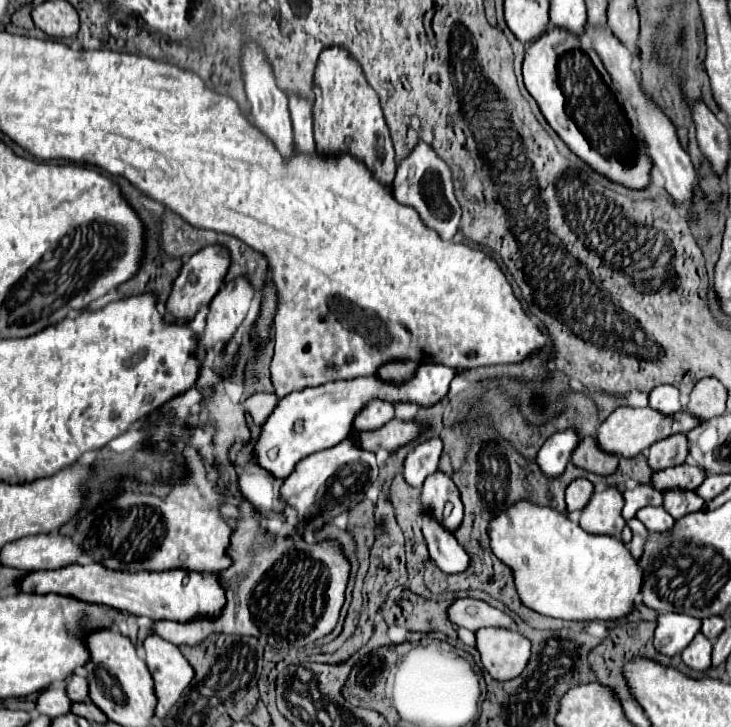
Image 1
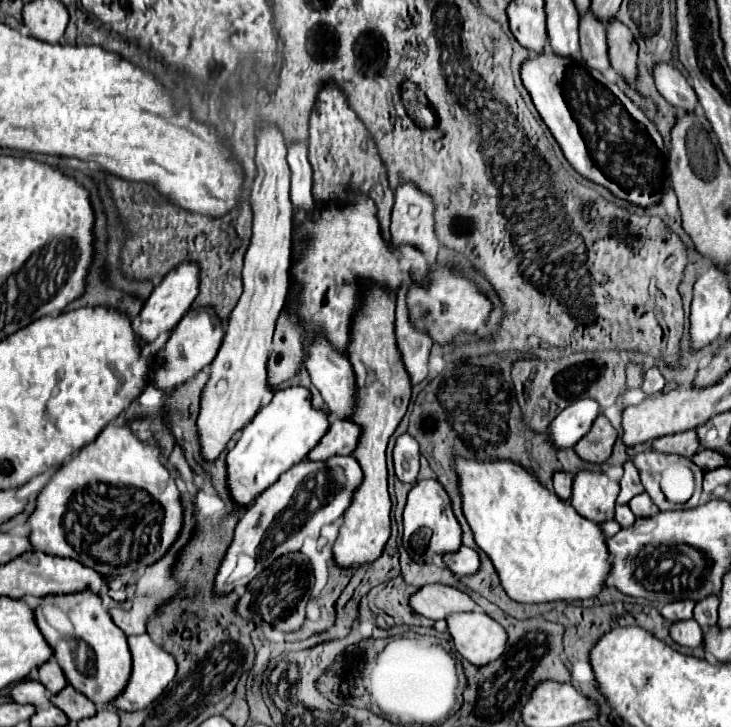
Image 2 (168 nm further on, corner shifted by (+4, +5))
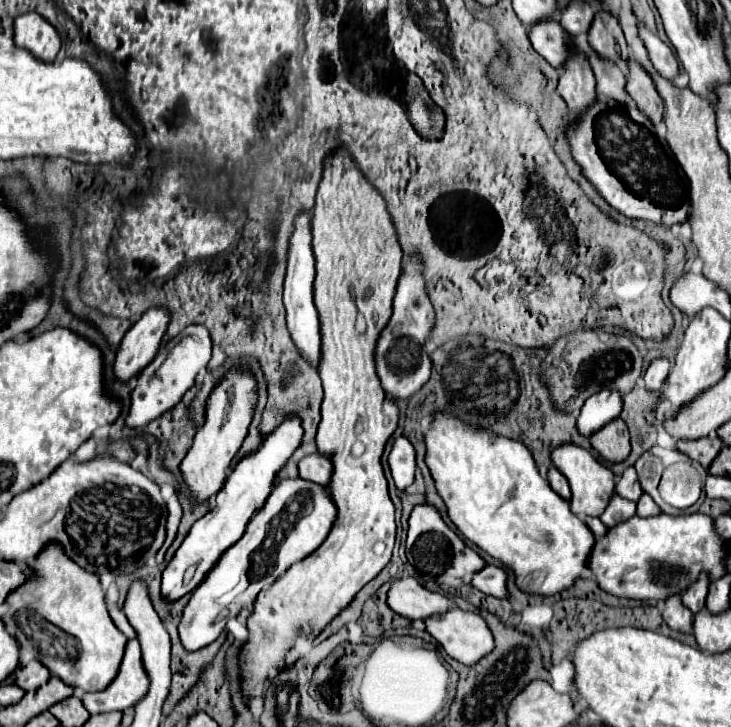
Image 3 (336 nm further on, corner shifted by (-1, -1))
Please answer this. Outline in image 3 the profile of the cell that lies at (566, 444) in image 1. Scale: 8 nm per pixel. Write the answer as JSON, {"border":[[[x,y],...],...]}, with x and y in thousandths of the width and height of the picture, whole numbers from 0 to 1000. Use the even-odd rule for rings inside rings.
{"border":[[[822,536],[819,542],[811,542],[803,547],[803,553],[795,561],[789,589],[798,600],[806,600],[817,594],[830,580],[841,578],[852,564],[852,545],[847,536]]]}

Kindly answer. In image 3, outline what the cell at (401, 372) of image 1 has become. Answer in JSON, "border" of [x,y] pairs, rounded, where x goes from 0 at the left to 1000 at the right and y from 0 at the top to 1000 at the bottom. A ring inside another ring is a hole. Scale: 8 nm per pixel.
{"border":[[[464,206],[464,209],[458,209],[458,212],[456,212],[456,215],[450,215],[450,217],[447,217],[447,220],[445,220],[445,234],[442,234],[442,248],[439,248],[439,253],[436,253],[436,261],[434,261],[434,275],[431,275],[431,286],[428,286],[428,297],[425,297],[425,327],[428,327],[428,330],[425,330],[425,341],[428,341],[428,349],[431,349],[431,424],[434,424],[434,426],[436,426],[436,446],[439,446],[439,448],[436,448],[436,457],[439,457],[439,459],[442,459],[442,481],[439,481],[439,490],[436,490],[436,517],[439,517],[439,523],[442,523],[442,534],[445,534],[445,550],[442,550],[442,558],[439,558],[439,583],[436,583],[436,591],[434,591],[434,622],[439,622],[439,624],[445,624],[445,627],[450,627],[450,630],[453,630],[453,635],[456,635],[456,652],[453,652],[453,663],[450,663],[450,669],[447,669],[447,674],[453,674],[453,685],[456,685],[456,691],[458,691],[458,699],[461,699],[461,715],[458,715],[458,724],[456,724],[456,726],[453,726],[453,732],[450,732],[450,737],[447,737],[447,740],[445,740],[445,746],[442,746],[442,748],[439,748],[439,751],[436,751],[436,754],[434,754],[434,757],[431,757],[431,759],[428,759],[428,762],[423,762],[423,765],[420,765],[420,768],[415,768],[415,770],[412,770],[412,773],[406,773],[406,776],[404,776],[404,779],[398,779],[398,781],[395,781],[395,784],[393,784],[393,787],[390,787],[390,790],[384,790],[384,795],[382,795],[382,801],[376,801],[376,803],[371,803],[371,806],[365,806],[365,809],[363,809],[363,812],[360,812],[360,814],[354,814],[354,820],[352,820],[352,825],[349,825],[349,836],[346,836],[346,842],[343,842],[343,847],[341,847],[341,850],[338,850],[338,867],[341,867],[341,878],[338,878],[338,880],[335,880],[335,883],[332,883],[332,889],[330,889],[330,897],[327,897],[327,924],[330,924],[330,957],[332,957],[332,963],[335,963],[335,968],[338,968],[338,971],[341,971],[341,968],[343,968],[343,963],[352,963],[352,960],[360,960],[360,957],[363,957],[363,949],[365,949],[365,944],[368,944],[368,938],[371,938],[371,935],[373,935],[373,930],[371,930],[371,922],[373,922],[373,924],[387,924],[387,922],[393,922],[393,919],[395,919],[395,916],[398,916],[398,913],[393,913],[393,900],[395,900],[395,897],[398,897],[398,894],[401,894],[401,889],[404,889],[404,880],[406,880],[406,878],[409,878],[409,875],[412,875],[412,869],[415,869],[415,861],[417,861],[417,858],[420,858],[420,861],[423,861],[423,867],[425,867],[425,875],[434,875],[434,872],[436,872],[436,869],[439,869],[439,867],[442,867],[442,864],[445,864],[445,861],[447,861],[447,858],[450,858],[450,856],[453,856],[453,853],[456,853],[456,850],[458,850],[458,847],[461,847],[461,845],[464,845],[464,842],[466,842],[466,839],[469,839],[469,836],[475,836],[475,834],[477,834],[477,831],[480,831],[480,825],[483,825],[483,823],[486,823],[486,817],[488,817],[488,814],[491,814],[491,812],[494,812],[494,809],[497,809],[497,806],[499,806],[499,803],[502,803],[502,801],[505,801],[505,798],[510,798],[510,795],[513,795],[513,792],[516,792],[516,790],[518,790],[518,787],[521,787],[521,784],[524,784],[524,779],[527,779],[527,776],[529,776],[529,773],[532,773],[532,770],[535,770],[535,757],[538,757],[538,746],[540,746],[540,713],[538,713],[538,704],[540,704],[540,696],[538,696],[538,691],[535,691],[535,685],[532,685],[532,677],[529,677],[529,660],[527,660],[527,652],[524,652],[524,641],[521,641],[521,624],[524,624],[524,616],[527,616],[527,611],[529,611],[529,605],[532,605],[532,600],[535,600],[535,597],[538,597],[538,594],[540,594],[540,589],[543,589],[543,578],[546,578],[546,561],[543,561],[543,558],[540,558],[540,553],[538,553],[538,550],[535,550],[535,547],[529,547],[529,545],[527,545],[527,542],[524,542],[524,536],[521,536],[521,525],[518,525],[518,517],[516,517],[516,512],[513,512],[513,492],[510,492],[510,481],[513,481],[513,473],[516,473],[516,465],[518,465],[518,459],[521,459],[521,454],[524,454],[524,451],[527,451],[527,448],[529,448],[529,443],[532,443],[532,437],[535,437],[535,429],[538,429],[538,407],[540,407],[540,393],[543,393],[543,382],[546,382],[546,377],[549,377],[549,352],[551,352],[551,347],[549,347],[549,338],[546,338],[546,333],[543,333],[543,325],[540,325],[540,314],[538,314],[538,305],[535,305],[535,297],[532,297],[532,292],[529,292],[529,289],[527,289],[527,275],[524,275],[524,272],[521,272],[521,267],[518,267],[518,264],[516,264],[516,261],[513,261],[513,259],[510,259],[510,256],[508,256],[508,253],[505,253],[505,250],[502,250],[502,245],[499,245],[499,242],[497,242],[497,239],[494,239],[494,234],[491,234],[491,231],[488,231],[488,228],[486,228],[486,223],[483,223],[483,220],[480,220],[480,215],[477,215],[477,212],[475,212],[475,209],[469,209],[469,206]],[[491,446],[494,446],[494,448],[497,448],[497,451],[491,451]],[[486,611],[494,611],[494,622],[491,622],[491,624],[486,624]],[[354,913],[387,913],[387,916],[393,916],[393,919],[354,919]]]}

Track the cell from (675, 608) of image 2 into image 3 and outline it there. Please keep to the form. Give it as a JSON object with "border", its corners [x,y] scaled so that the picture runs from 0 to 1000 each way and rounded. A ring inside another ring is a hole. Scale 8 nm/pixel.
{"border":[[[956,790],[956,801],[951,801],[951,806],[943,806],[932,823],[934,823],[934,831],[951,845],[956,839],[962,839],[964,834],[964,820],[967,820],[967,809],[970,809],[970,801],[967,801],[967,790]]]}

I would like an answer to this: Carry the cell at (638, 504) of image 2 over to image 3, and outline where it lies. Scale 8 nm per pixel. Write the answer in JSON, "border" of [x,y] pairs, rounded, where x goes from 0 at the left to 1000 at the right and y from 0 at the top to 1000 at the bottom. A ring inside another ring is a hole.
{"border":[[[880,680],[880,682],[874,685],[874,691],[871,691],[871,707],[880,710],[880,713],[885,713],[885,710],[899,710],[899,707],[904,707],[904,702],[902,702],[902,696],[893,691],[891,682]]]}

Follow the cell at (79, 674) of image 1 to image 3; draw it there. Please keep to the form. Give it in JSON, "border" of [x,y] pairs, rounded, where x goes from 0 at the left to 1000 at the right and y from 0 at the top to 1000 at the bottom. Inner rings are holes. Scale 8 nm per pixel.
{"border":[[[45,908],[45,911],[34,913],[34,916],[29,916],[18,930],[21,930],[21,941],[26,946],[42,949],[42,946],[53,946],[53,944],[64,941],[70,927],[67,927],[67,922],[56,911]]]}

